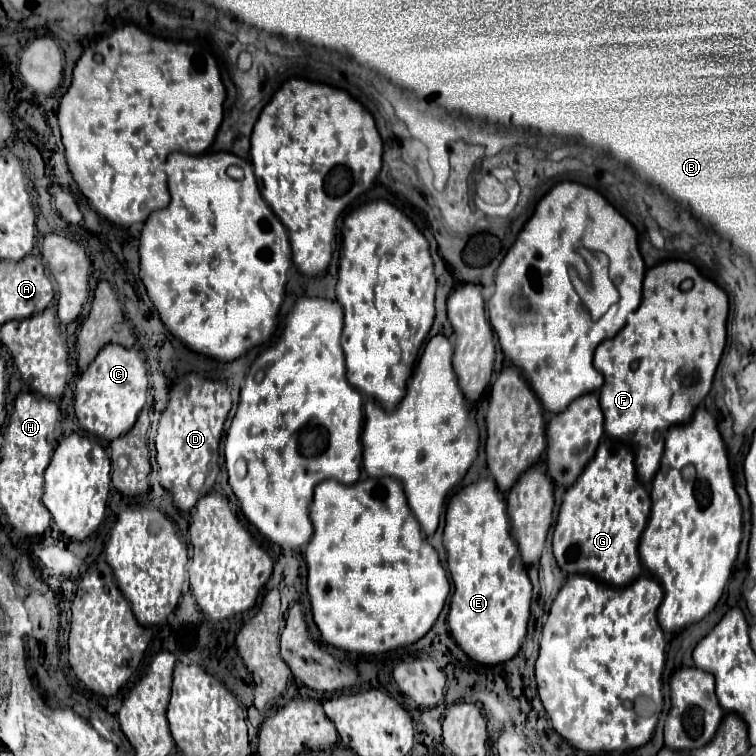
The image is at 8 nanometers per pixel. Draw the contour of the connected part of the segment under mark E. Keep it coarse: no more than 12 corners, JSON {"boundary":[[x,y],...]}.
{"boundary":[[494,479],[450,499],[452,637],[512,659],[532,583]]}

